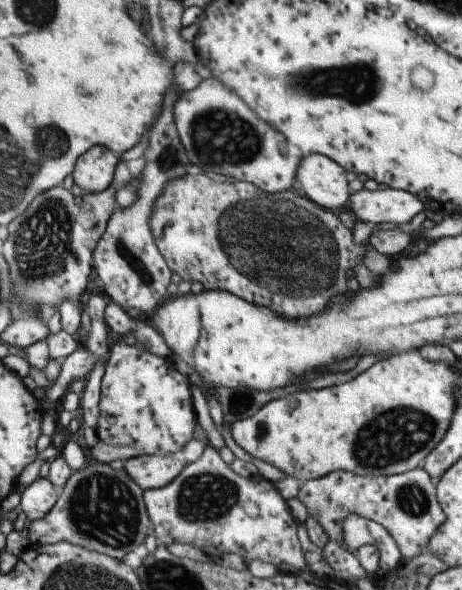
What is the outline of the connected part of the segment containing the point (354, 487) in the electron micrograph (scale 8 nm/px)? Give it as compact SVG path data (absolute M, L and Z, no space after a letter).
M423 467L392 476L377 477L362 476L351 471L333 471L324 478L300 484L297 498L309 515L317 520L328 539L336 541L346 551L349 549L343 541L343 523L351 513L384 525L397 541L403 559L422 553L429 537L445 521L436 499L434 481Z

